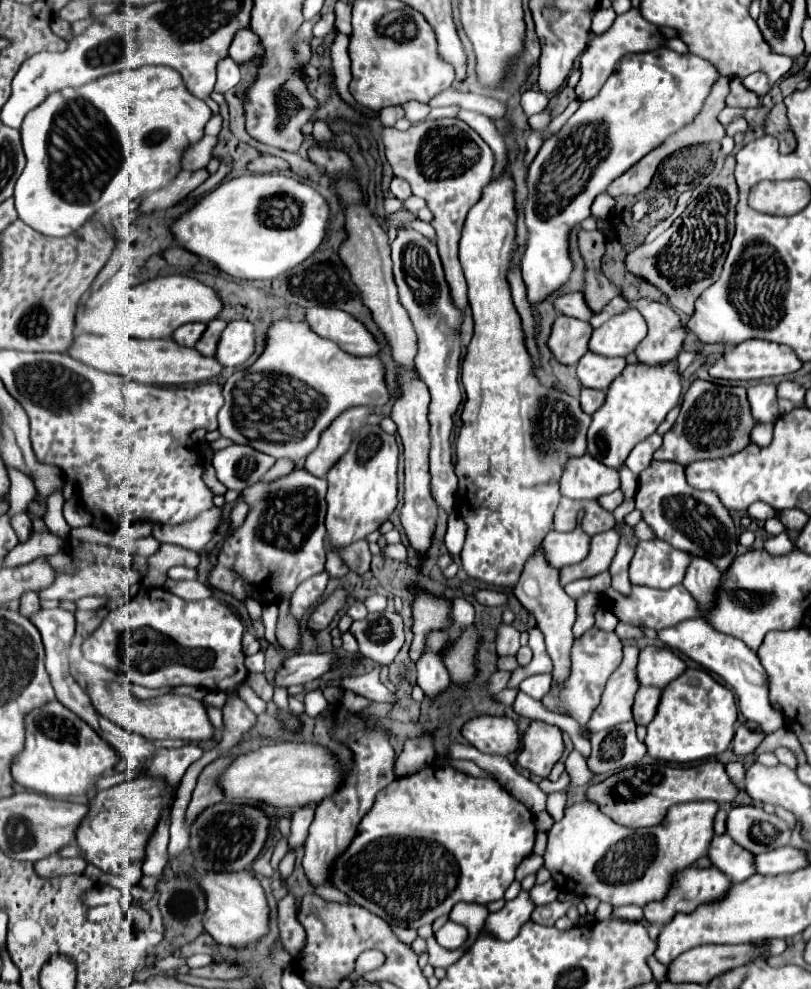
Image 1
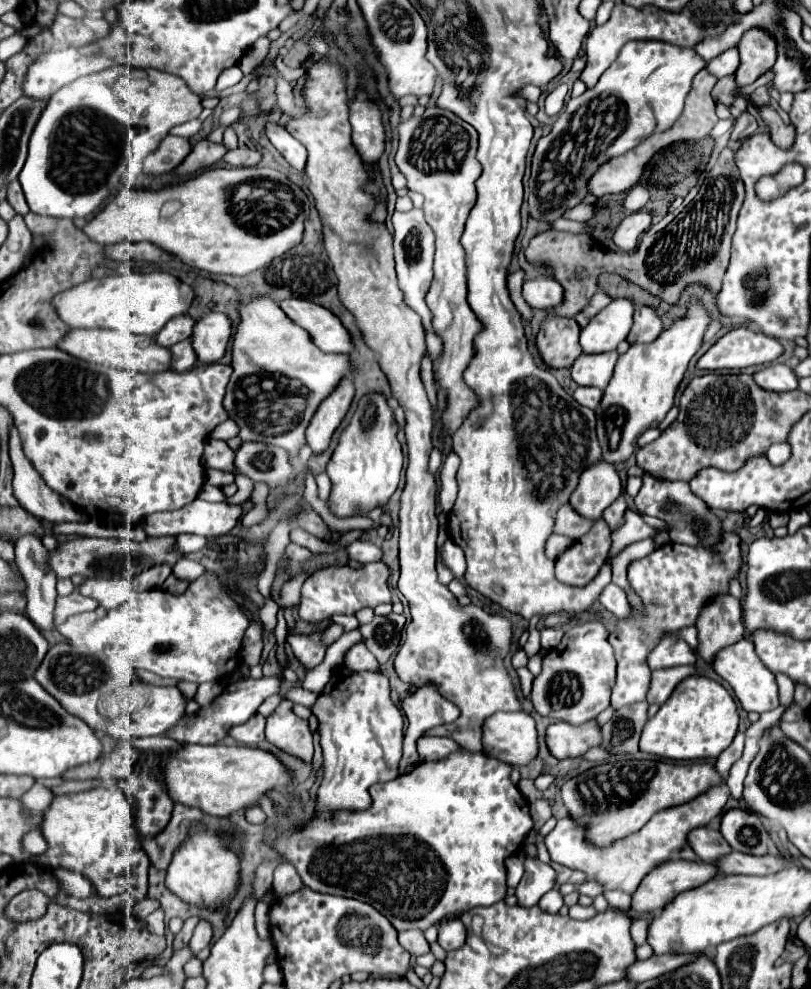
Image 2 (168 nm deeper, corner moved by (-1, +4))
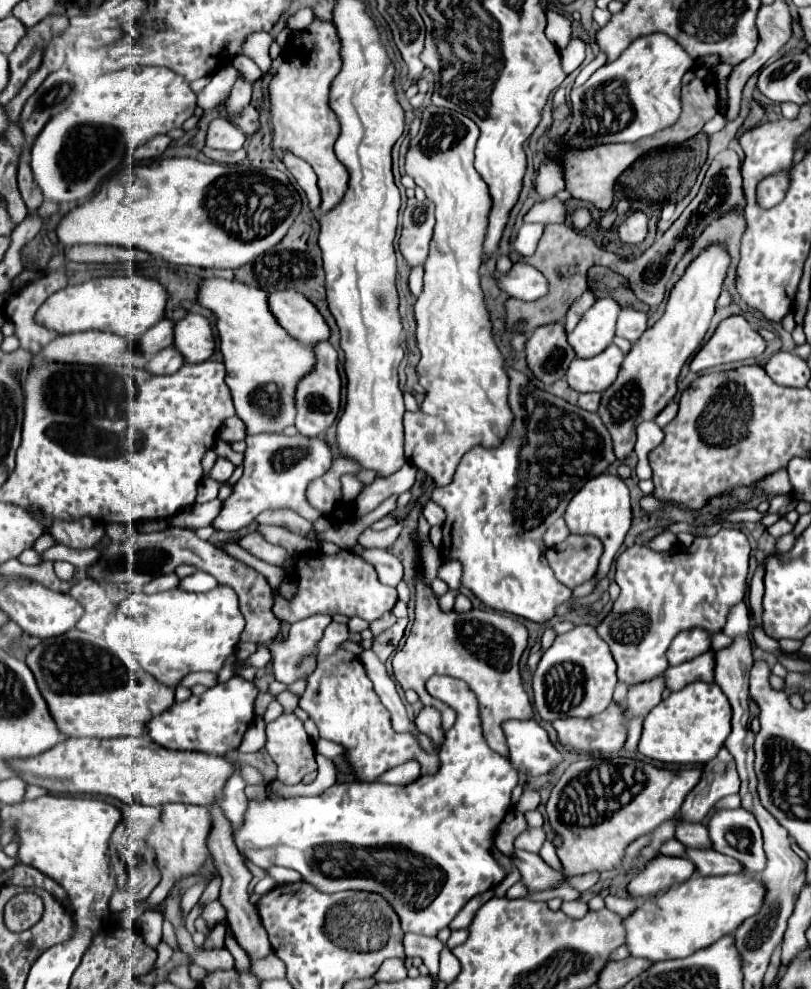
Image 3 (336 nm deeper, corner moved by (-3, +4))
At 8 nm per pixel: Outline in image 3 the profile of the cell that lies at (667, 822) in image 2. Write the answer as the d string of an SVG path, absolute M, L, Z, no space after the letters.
M723 747L715 759L703 767L701 781L687 795L677 819L679 823L703 821L717 801L739 791L739 775L735 769L735 759Z

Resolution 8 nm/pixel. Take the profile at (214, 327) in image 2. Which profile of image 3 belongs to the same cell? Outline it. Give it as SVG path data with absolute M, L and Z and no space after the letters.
M187 315L175 325L175 343L187 363L203 363L213 357L215 331L207 317Z

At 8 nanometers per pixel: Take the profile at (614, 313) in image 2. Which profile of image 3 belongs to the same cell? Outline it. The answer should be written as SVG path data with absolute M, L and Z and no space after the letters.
M597 299L595 305L583 315L575 331L569 333L569 343L577 357L593 357L605 351L615 337L615 323L621 307L615 299Z

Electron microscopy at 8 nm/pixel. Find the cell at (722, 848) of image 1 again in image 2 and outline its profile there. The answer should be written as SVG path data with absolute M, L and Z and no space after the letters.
M697 827L687 835L687 845L699 855L701 861L705 863L715 863L715 859L719 859L721 855L731 853L729 843L725 843L723 835L715 829L709 827Z

